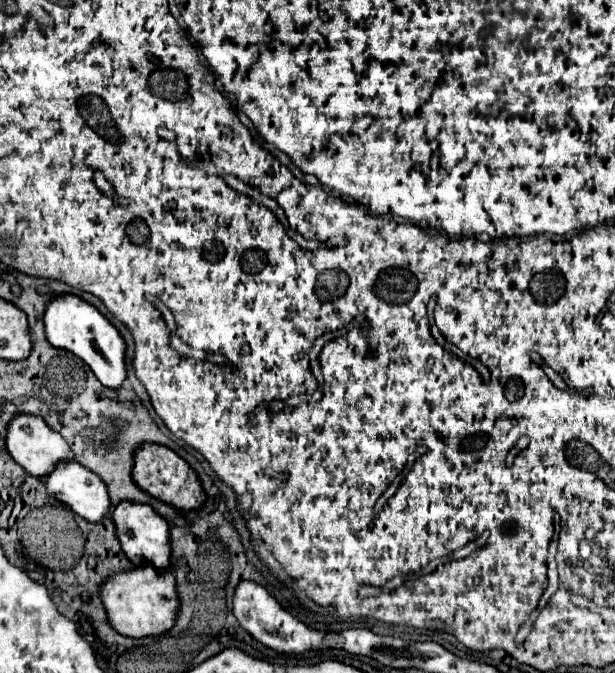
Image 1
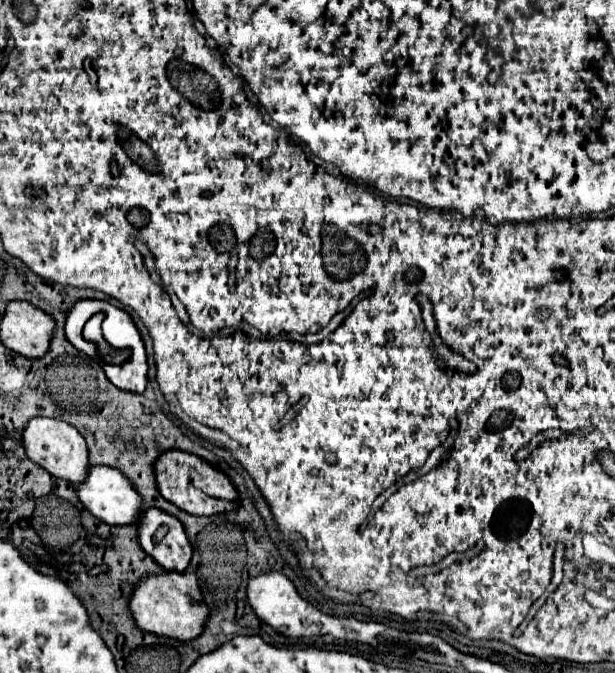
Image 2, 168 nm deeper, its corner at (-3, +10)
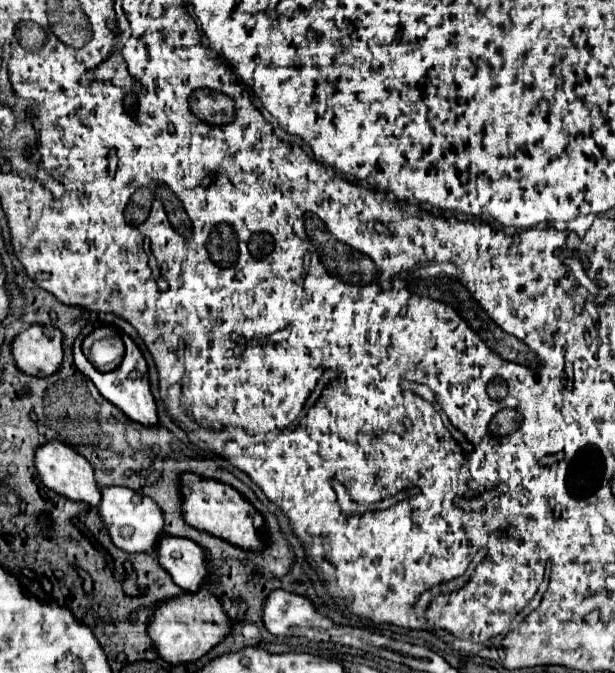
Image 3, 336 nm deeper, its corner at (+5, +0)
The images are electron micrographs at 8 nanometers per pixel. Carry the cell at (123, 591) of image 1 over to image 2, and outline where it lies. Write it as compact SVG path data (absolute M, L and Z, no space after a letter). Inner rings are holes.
M164 572L158 576L146 576L138 582L130 610L136 624L156 636L174 638L178 642L188 642L204 632L204 622L208 620L208 606L204 606L198 576L194 572Z

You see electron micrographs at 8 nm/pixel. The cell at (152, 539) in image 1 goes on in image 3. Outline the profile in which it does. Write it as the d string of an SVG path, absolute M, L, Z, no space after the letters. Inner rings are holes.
M162 536L154 552L158 556L158 564L182 590L192 592L202 586L208 568L206 554L196 542L188 538Z

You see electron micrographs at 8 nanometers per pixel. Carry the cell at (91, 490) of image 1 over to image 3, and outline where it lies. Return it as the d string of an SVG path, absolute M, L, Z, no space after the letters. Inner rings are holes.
M102 486L100 488L102 500L98 504L98 516L104 524L104 528L108 530L112 542L126 550L126 552L150 552L156 546L156 540L160 540L162 532L162 512L160 508L154 504L154 500L150 500L148 496L134 492L130 488L124 486Z

